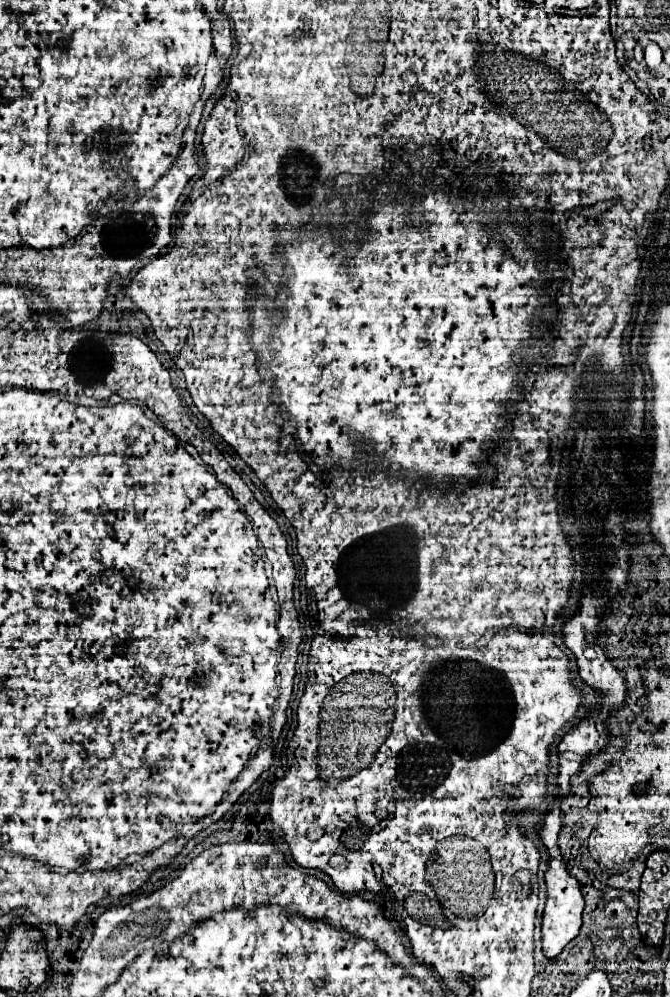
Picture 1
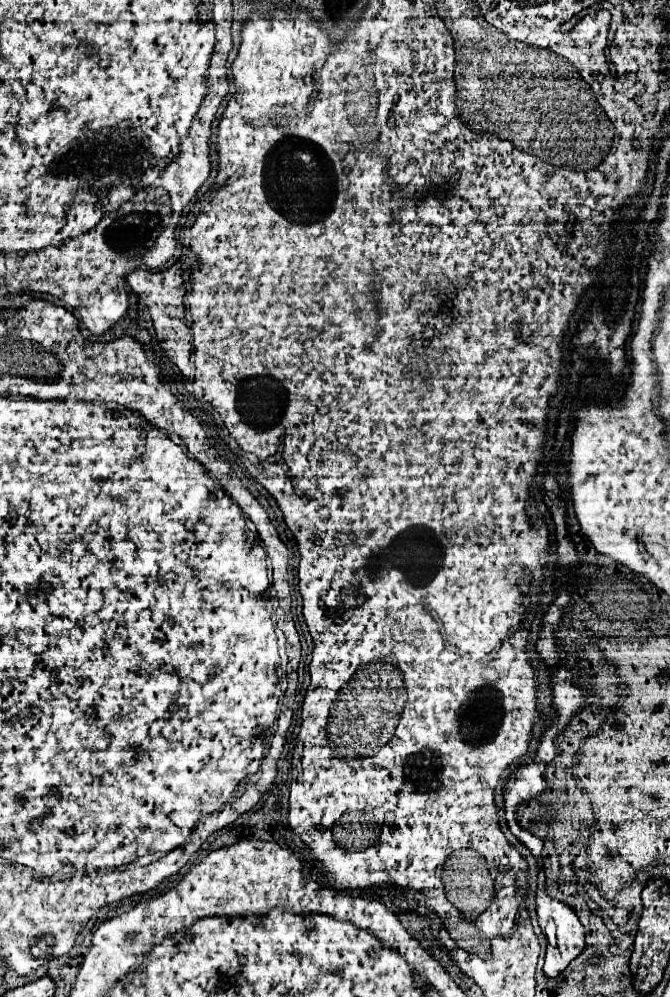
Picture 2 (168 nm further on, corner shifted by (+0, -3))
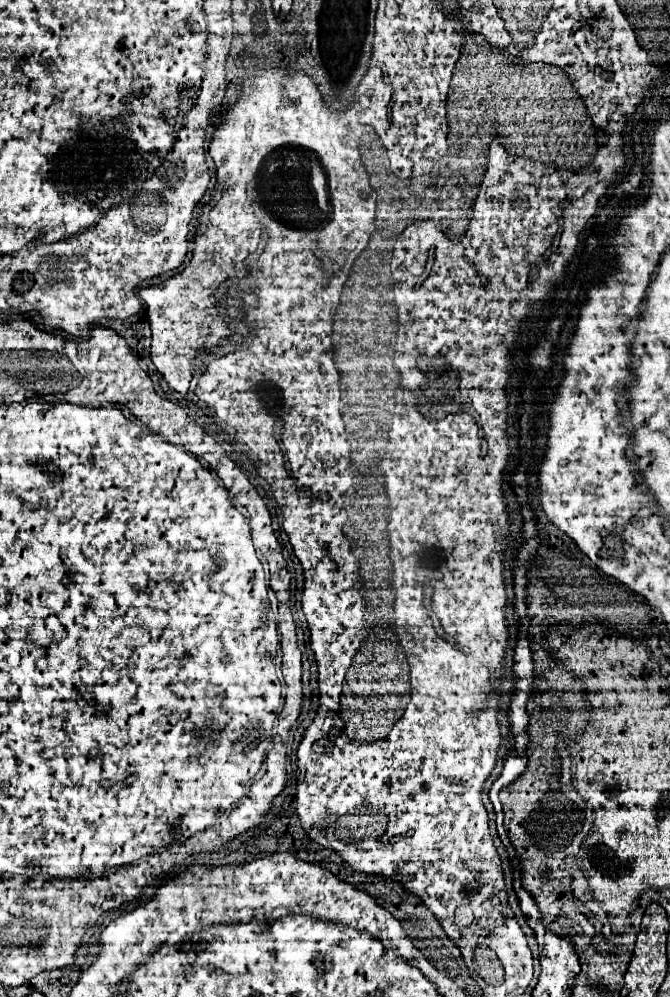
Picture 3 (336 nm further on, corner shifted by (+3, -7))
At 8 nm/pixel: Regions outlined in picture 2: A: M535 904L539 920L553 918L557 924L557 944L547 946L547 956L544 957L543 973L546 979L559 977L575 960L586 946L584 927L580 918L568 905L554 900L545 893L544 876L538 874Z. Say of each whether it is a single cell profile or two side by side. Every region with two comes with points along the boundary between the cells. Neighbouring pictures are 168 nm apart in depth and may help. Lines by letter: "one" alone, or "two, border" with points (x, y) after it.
A: one

